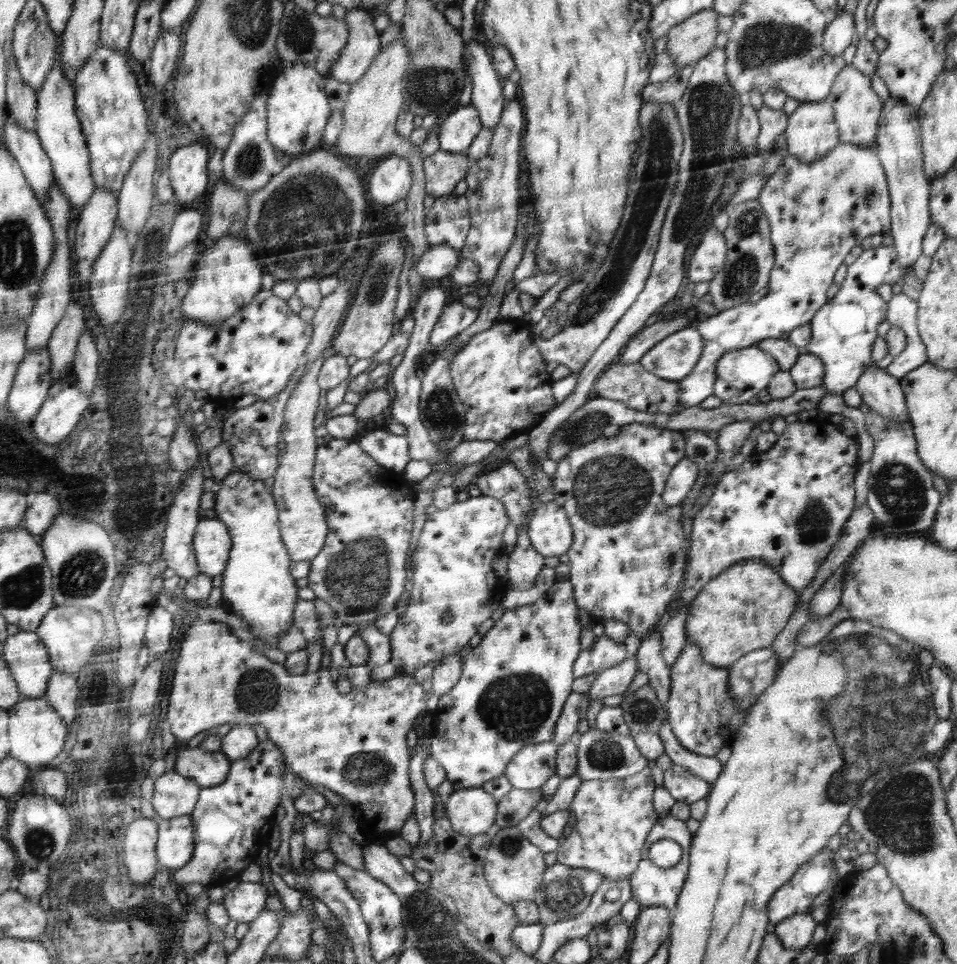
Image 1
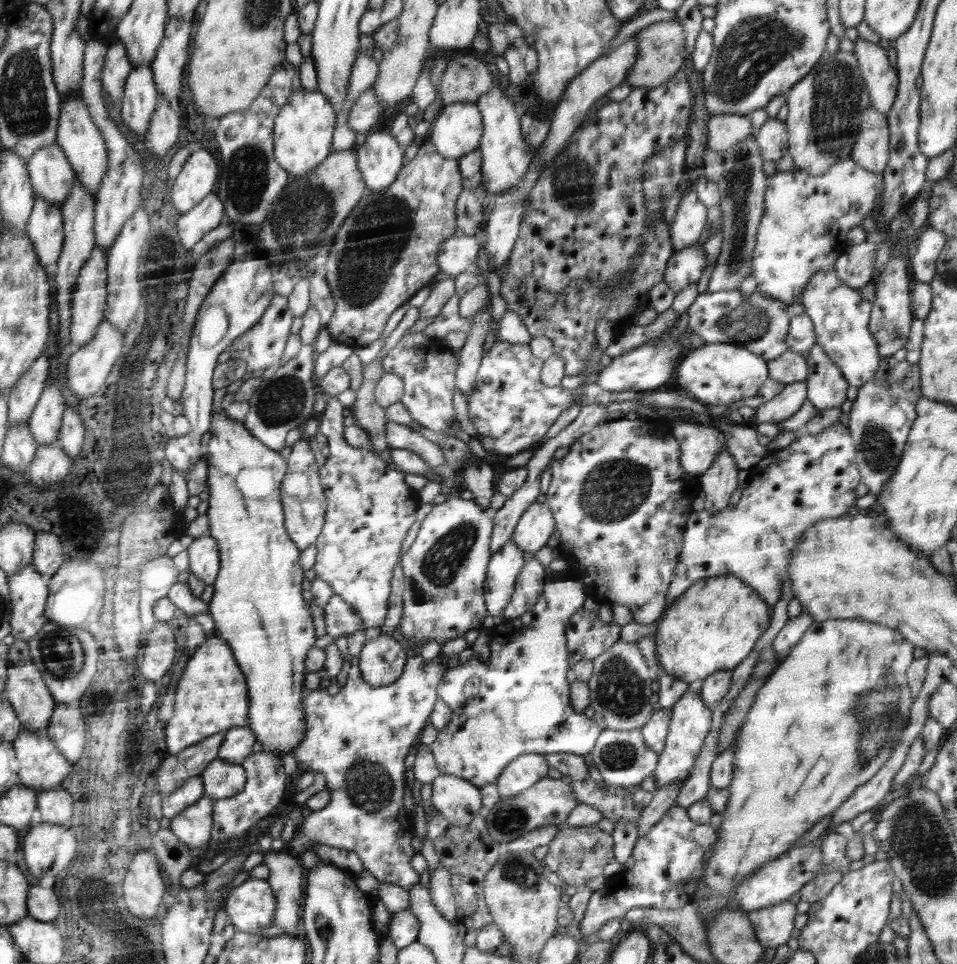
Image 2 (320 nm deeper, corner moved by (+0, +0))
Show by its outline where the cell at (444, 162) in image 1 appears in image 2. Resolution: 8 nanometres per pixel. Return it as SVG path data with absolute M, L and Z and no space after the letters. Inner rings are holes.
M427 140L419 143L416 156L389 189L370 191L358 202L344 226L338 229L338 242L334 242L325 264L325 277L335 300L334 315L325 326L333 342L355 348L378 340L390 314L434 278L442 243L458 231L457 202L463 190L463 178L458 159L438 154L434 143Z

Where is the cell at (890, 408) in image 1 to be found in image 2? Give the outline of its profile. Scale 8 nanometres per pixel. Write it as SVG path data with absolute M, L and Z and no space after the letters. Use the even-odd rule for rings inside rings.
M834 267L824 272L818 271L810 278L803 288L800 303L813 322L815 344L824 349L849 384L859 387L870 380L881 361L878 345L869 331L871 303L864 300L857 289L841 283Z

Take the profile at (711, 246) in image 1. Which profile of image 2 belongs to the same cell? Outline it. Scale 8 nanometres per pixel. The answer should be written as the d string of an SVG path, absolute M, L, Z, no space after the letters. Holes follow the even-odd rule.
M688 187L682 196L682 201L674 214L669 230L669 238L673 244L673 251L682 251L694 244L698 244L708 220L707 207L697 198L695 189Z

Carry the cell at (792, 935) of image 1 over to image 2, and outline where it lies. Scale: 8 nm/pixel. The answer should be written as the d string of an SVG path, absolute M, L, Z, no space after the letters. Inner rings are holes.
M784 901L766 908L747 912L753 923L758 942L764 947L777 948L794 934L795 904Z

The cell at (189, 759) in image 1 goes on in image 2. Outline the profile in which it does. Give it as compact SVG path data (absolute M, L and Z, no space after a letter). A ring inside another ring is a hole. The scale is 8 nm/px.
M214 759L200 774L205 783L205 796L214 800L240 794L245 787L246 771L242 765Z

